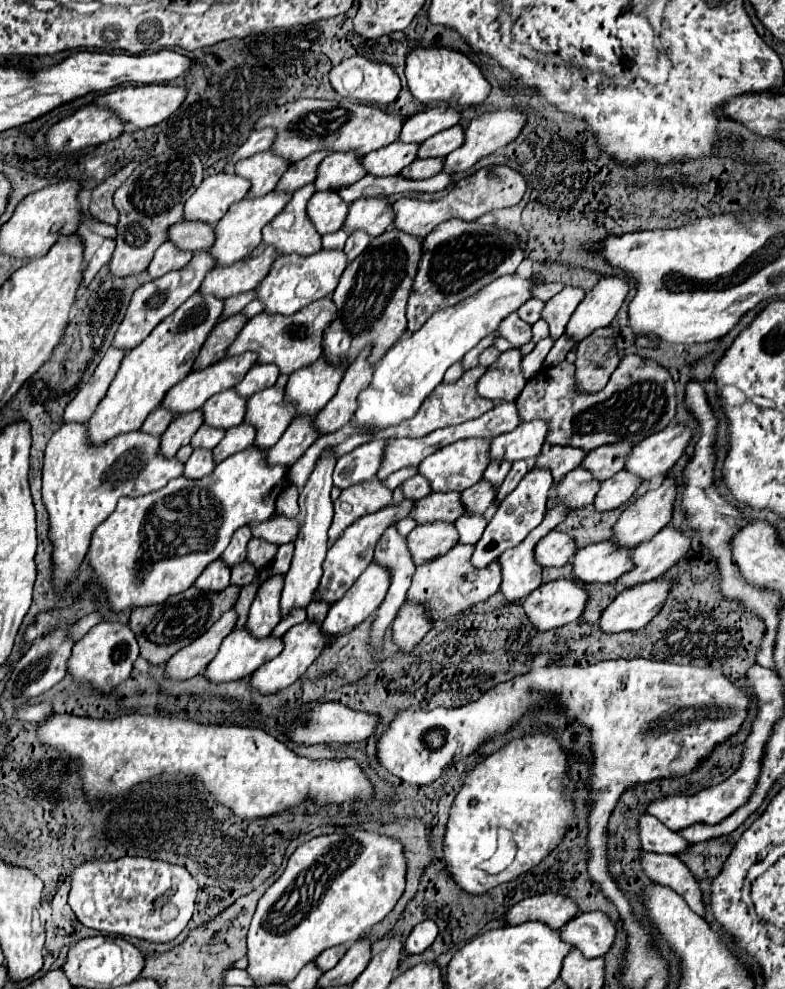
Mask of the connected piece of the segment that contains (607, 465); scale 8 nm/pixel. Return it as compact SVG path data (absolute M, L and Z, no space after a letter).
M622 441L618 445L598 447L590 453L586 453L580 467L588 469L594 475L594 479L598 479L598 481L610 479L614 473L624 469L624 461L626 461L630 449L632 449L632 443L622 443Z

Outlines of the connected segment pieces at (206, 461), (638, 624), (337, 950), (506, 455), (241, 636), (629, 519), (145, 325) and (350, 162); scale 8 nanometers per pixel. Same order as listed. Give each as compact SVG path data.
M196 449L190 455L190 459L186 461L186 465L184 465L184 477L188 477L188 479L202 479L208 473L212 473L212 469L214 469L212 453L204 451L204 449Z
M656 579L622 591L604 611L598 621L600 631L604 633L622 633L638 631L646 627L652 617L662 609L670 581Z
M336 945L336 947L330 947L330 949L326 949L324 953L320 953L320 955L314 959L314 963L316 963L316 967L318 967L320 971L328 971L328 969L332 969L332 967L342 959L344 953L346 953L346 947L344 947L344 945Z
M544 421L522 423L512 433L502 433L500 437L492 439L490 459L510 463L520 459L534 459L544 445L544 437L546 437Z
M246 629L240 631L232 631L220 645L218 655L208 663L208 667L204 669L202 677L210 683L228 683L228 681L240 681L250 677L262 663L274 659L278 653L282 651L282 641L280 639L272 639L266 637L266 641L254 641L254 637L250 637L250 633L246 633Z
M664 479L658 489L642 495L620 515L612 529L612 541L626 549L636 549L640 543L650 541L662 527L668 525L674 497L674 479Z
M198 253L198 255L192 257L190 269L194 271L194 277L192 277L188 283L182 281L182 273L180 273L180 271L170 271L170 273L166 273L166 275L162 275L162 277L158 277L158 279L152 279L150 283L144 283L142 287L138 287L138 289L134 291L134 295L132 295L132 301L130 301L130 305L128 305L128 311L126 311L122 323L120 323L120 327L118 327L116 335L114 335L112 347L114 347L114 349L124 349L124 351L134 349L140 341L144 341L144 339L150 335L150 331L152 331L162 319L166 319L170 313L174 313L174 309L178 309L190 295L194 295L194 293L198 291L198 287L200 287L204 275L206 275L212 267L214 267L214 263L210 261L210 255L208 255L208 253Z
M330 153L316 171L314 187L316 191L338 191L346 185L362 179L366 171L360 165L360 159L354 153Z

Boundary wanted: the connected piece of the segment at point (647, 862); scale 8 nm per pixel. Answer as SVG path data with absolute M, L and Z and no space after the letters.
M640 851L640 865L646 877L650 877L656 883L670 885L694 913L704 915L700 887L692 873L686 869L686 865L682 865L682 861L676 855Z

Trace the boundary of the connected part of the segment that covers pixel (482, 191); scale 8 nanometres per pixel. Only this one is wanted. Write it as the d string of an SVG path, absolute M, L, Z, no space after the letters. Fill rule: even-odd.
M486 167L476 171L474 175L462 179L456 183L456 187L442 199L438 201L418 201L418 199L408 199L402 197L392 203L394 209L394 229L400 229L408 235L414 235L418 239L426 237L436 225L450 221L450 219L466 219L474 221L480 215L492 211L492 209L502 209L502 207L512 207L516 205L526 191L526 181L522 179L520 173L516 173L510 167Z

